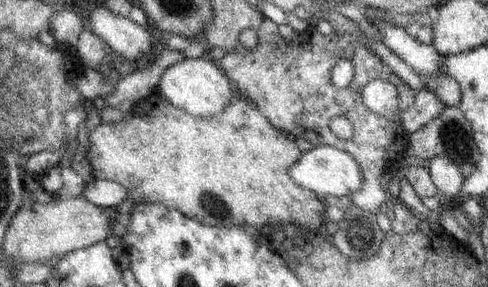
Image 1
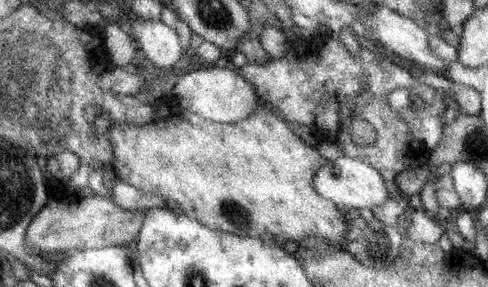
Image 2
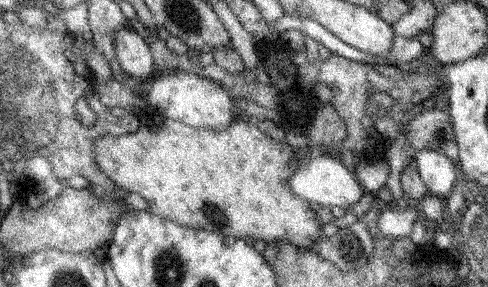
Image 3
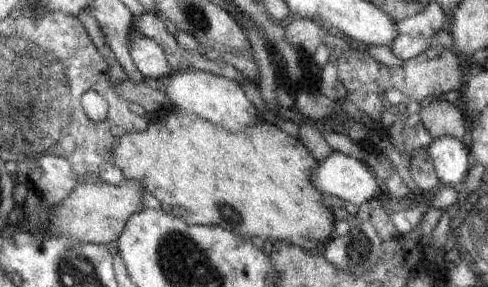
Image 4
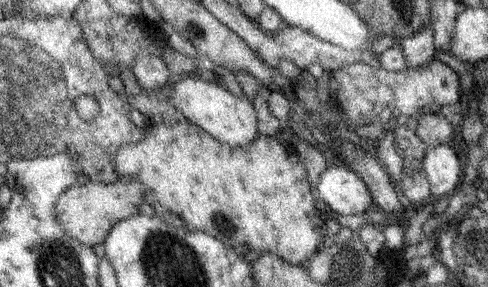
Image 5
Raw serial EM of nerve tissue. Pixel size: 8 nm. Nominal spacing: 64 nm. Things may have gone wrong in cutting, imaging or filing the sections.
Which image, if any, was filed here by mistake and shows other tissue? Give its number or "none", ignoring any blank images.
none

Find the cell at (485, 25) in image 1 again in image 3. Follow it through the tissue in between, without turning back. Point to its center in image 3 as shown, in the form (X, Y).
(461, 30)

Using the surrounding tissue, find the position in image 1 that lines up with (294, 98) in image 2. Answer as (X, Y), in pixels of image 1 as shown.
(272, 94)

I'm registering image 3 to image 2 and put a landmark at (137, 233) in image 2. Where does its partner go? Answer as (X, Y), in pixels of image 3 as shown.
(110, 235)

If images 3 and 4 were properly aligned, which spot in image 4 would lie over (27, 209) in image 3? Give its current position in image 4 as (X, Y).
(38, 206)

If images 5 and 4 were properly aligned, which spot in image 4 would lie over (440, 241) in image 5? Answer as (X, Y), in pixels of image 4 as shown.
(451, 227)

